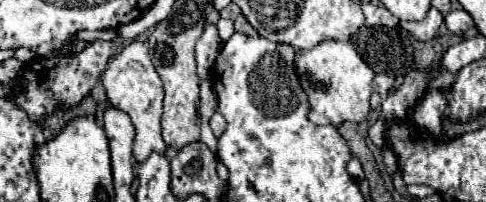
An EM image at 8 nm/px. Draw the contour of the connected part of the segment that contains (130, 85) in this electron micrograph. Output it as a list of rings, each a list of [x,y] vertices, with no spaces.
[[[133,40],[127,44],[119,54],[115,54],[103,76],[101,82],[107,92],[107,100],[117,110],[123,110],[129,114],[133,126],[135,126],[135,142],[133,142],[133,158],[137,162],[143,162],[151,152],[165,152],[165,142],[161,138],[161,108],[163,108],[163,82],[149,58],[147,42]]]

